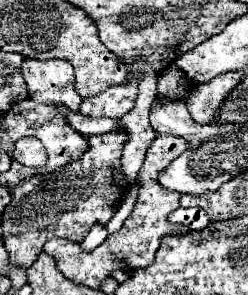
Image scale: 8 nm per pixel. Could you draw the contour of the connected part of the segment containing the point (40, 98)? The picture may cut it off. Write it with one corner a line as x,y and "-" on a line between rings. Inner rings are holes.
24,59
22,77
28,87
28,97
38,103
64,105
70,111
80,109
80,97
74,91
74,69
64,59
32,61

